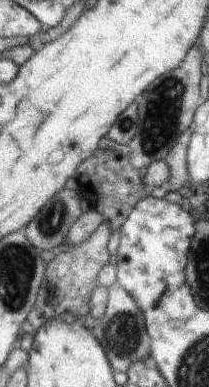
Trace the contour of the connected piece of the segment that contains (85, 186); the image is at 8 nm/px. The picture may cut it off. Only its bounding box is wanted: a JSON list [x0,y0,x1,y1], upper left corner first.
[77,136,142,230]

